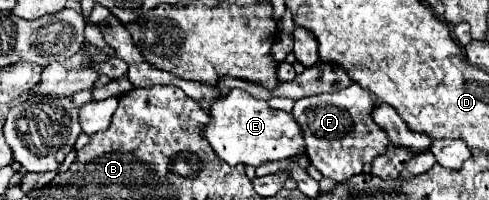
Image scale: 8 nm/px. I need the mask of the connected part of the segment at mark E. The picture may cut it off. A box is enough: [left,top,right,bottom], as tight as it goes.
[205,90,307,168]

